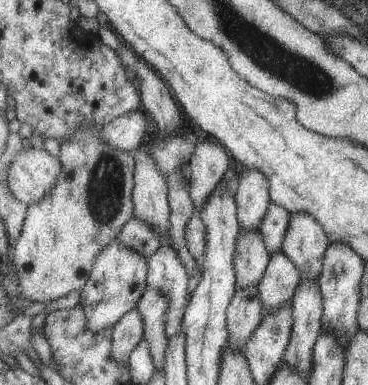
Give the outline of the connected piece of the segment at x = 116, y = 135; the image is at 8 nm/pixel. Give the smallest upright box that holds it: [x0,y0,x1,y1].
[101,110,145,152]

